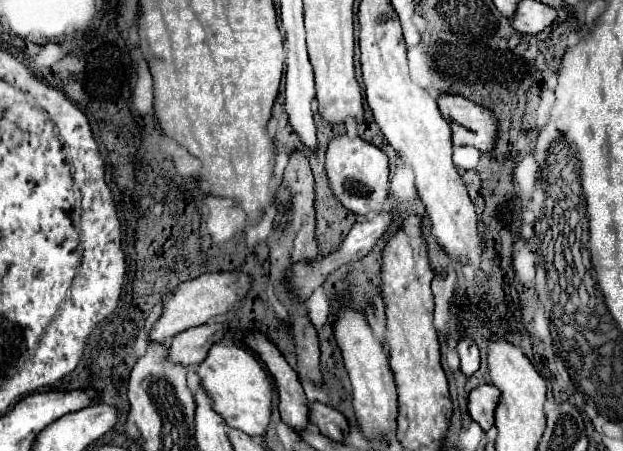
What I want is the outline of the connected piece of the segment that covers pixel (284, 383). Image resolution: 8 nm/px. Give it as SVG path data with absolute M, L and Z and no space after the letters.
M250 331L244 337L244 343L258 353L258 357L268 367L276 389L278 389L278 409L282 421L290 429L304 429L308 425L308 399L302 391L296 371L286 363L278 347L266 339L260 331Z

